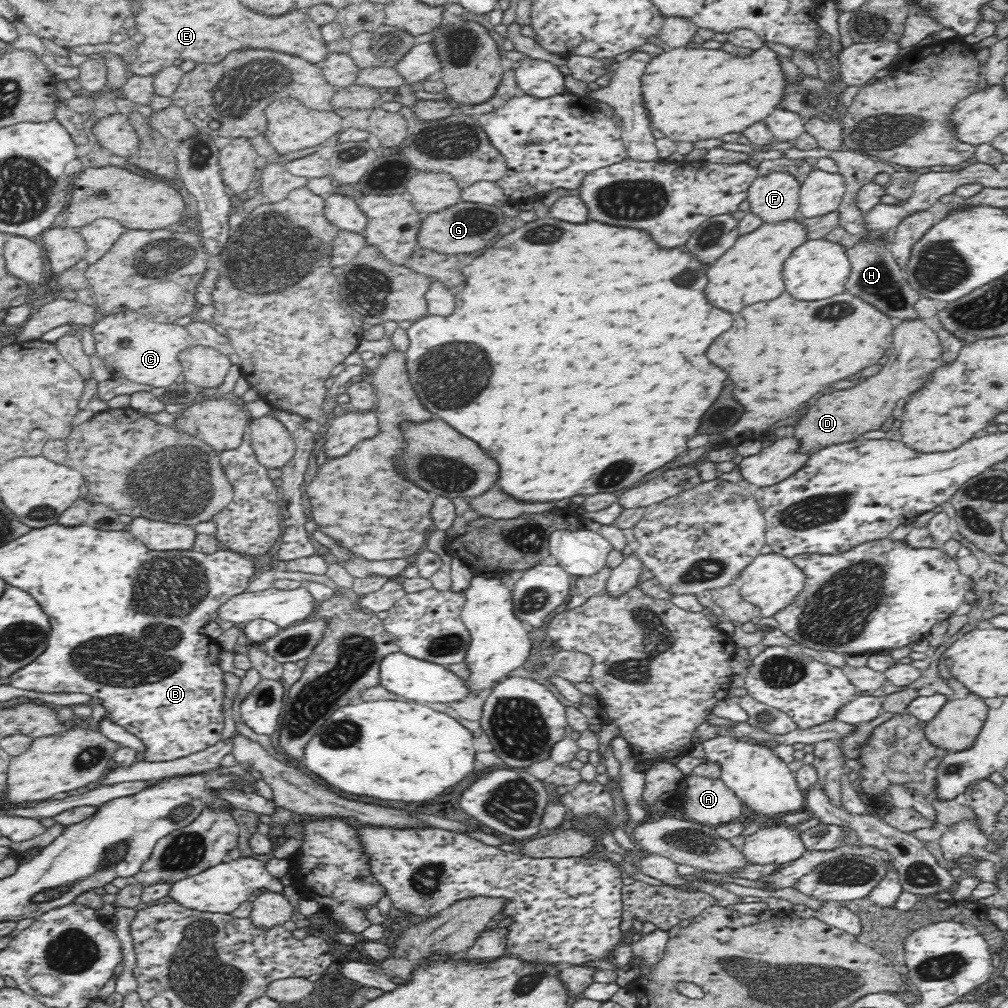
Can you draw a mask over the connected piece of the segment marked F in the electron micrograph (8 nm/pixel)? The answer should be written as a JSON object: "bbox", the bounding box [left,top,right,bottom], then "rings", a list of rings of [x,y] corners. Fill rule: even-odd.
{"bbox":[747,172,800,223],"rings":[[[788,172],[756,177],[747,191],[749,209],[764,223],[796,220],[799,216],[800,184]]]}

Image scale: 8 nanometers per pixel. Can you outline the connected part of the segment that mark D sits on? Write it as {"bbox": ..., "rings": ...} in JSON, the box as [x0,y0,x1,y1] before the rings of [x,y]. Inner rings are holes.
{"bbox":[794,319,943,454],"rings":[[[922,319],[902,321],[894,329],[891,353],[882,369],[850,390],[836,390],[820,396],[816,404],[806,412],[804,422],[794,427],[796,451],[810,454],[831,444],[848,443],[860,439],[866,432],[880,430],[884,422],[893,416],[898,400],[913,396],[929,381],[931,374],[943,365],[940,339]]]}

